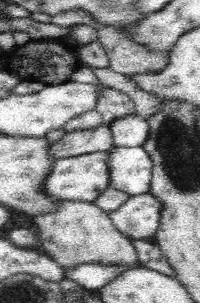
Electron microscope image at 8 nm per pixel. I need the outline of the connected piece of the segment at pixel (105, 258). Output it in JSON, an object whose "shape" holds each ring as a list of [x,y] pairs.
{"shape":[[[62,199],[56,212],[34,216],[38,228],[38,248],[56,260],[64,270],[74,270],[80,264],[98,263],[103,266],[136,264],[138,256],[132,239],[120,233],[107,213],[95,203]]]}

